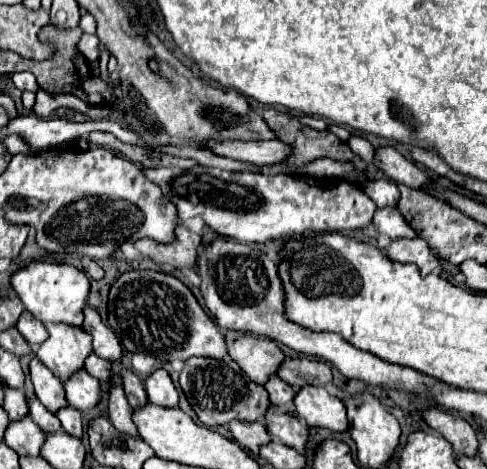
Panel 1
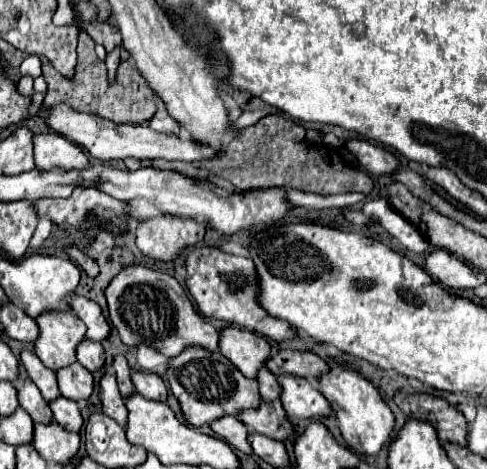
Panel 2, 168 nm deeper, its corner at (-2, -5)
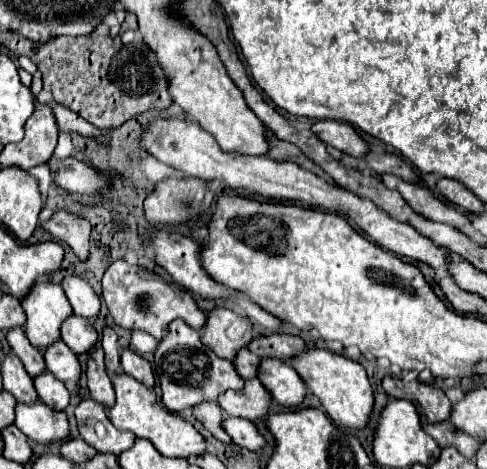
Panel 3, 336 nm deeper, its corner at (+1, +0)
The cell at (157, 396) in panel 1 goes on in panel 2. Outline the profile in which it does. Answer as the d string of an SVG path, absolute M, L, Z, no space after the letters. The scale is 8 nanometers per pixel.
M133 373L133 385L135 385L135 391L139 395L143 395L145 399L153 399L153 401L161 401L161 403L167 403L167 387L163 383L163 379L155 373Z

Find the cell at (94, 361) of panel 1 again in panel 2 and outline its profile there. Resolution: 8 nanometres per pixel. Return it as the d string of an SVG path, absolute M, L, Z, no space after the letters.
M81 341L79 347L77 347L77 361L91 373L103 369L105 365L105 353L103 353L103 347L95 341Z

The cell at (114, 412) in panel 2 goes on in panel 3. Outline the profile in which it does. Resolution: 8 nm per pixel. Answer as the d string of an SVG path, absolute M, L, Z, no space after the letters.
M96 346L90 354L88 354L88 362L86 362L86 378L88 378L88 388L94 400L98 400L104 406L112 406L114 404L114 388L112 382L106 374L104 368L104 352L100 346Z

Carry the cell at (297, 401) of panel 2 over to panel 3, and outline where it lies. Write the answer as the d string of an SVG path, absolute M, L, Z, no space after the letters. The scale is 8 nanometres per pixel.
M260 360L260 382L268 388L270 396L282 406L298 406L304 400L306 386L296 370L282 360Z

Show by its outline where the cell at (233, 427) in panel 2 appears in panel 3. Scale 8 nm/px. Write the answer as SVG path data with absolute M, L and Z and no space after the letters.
M204 402L204 404L198 404L196 408L194 408L194 416L196 416L196 420L198 422L202 422L202 426L212 434L212 436L216 436L218 440L222 440L222 442L230 442L230 436L224 432L224 428L222 428L222 410L220 410L220 406L216 404L216 402Z

